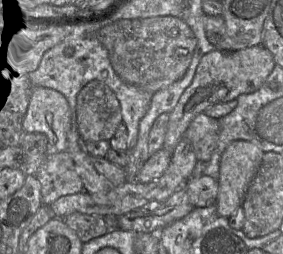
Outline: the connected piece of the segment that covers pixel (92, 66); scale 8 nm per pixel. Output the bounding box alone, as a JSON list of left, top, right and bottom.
[32,34,117,114]

